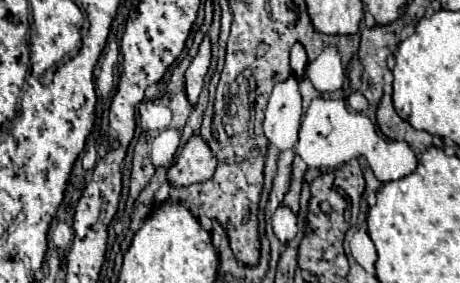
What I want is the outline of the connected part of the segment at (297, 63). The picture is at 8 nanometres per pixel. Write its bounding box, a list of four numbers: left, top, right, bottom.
[290,43,308,77]

